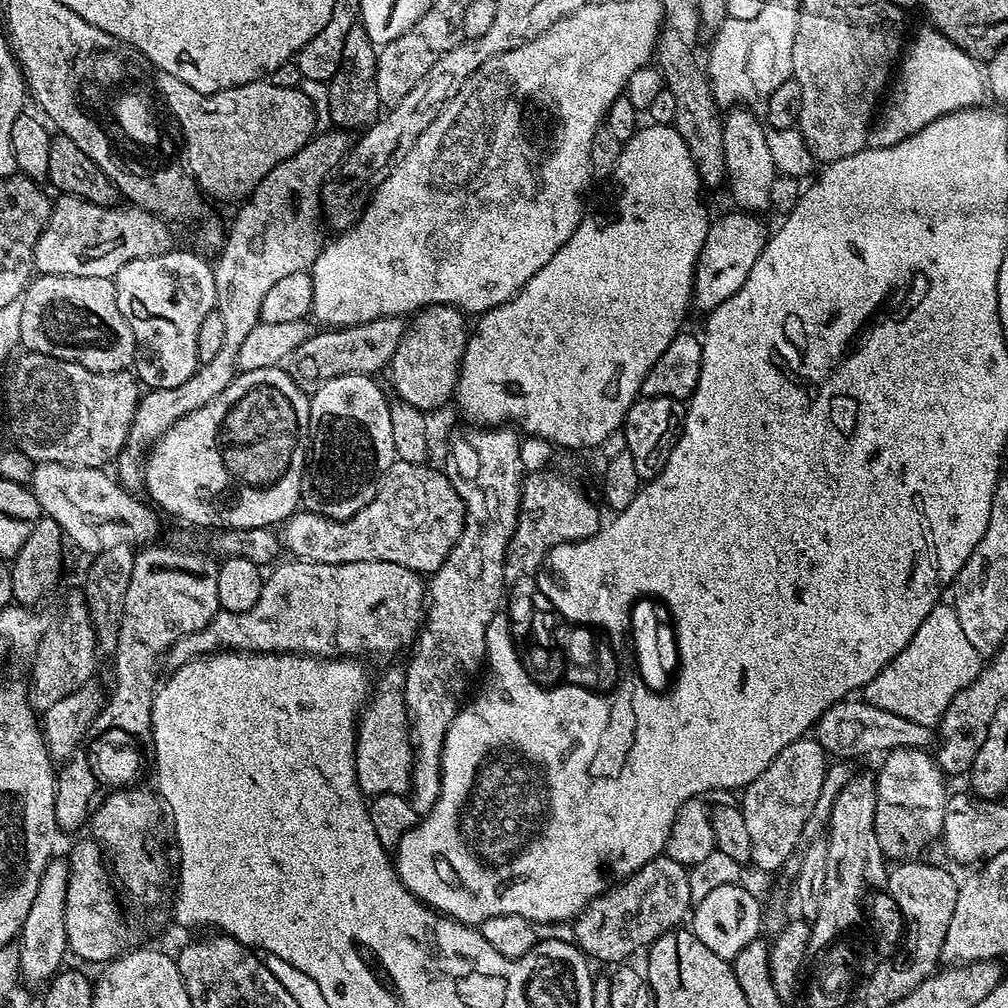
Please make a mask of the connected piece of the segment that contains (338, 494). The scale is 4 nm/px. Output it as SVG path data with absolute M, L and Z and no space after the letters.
M372 376L330 378L310 396L310 447L300 499L309 512L349 520L376 497L380 480L396 461L392 404Z

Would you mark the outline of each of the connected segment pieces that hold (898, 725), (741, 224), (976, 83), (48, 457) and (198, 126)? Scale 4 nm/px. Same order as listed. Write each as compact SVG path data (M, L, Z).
M845 698L829 706L816 720L814 738L823 746L829 757L840 762L852 758L848 756L868 756L871 752L887 754L893 748L926 750L938 740L933 725L910 722L908 718L876 708L863 698Z
M731 210L725 216L711 221L706 234L706 242L696 263L696 278L692 287L692 304L700 307L704 314L713 312L726 298L730 298L750 278L754 262L768 244L770 228L763 224L759 215Z
M924 26L910 44L911 40L895 69L894 79L878 112L878 122L868 129L867 147L894 146L946 114L977 107L983 101L980 99L986 96L986 76L981 65L954 46L954 42L937 28Z
M25 351L24 357L12 368L12 377L8 380L8 432L12 435L11 443L26 458L30 458L36 464L45 464L46 462L62 462L70 466L86 466L87 468L104 468L108 463L115 461L124 450L124 445L128 442L128 431L134 422L136 407L140 404L142 395L142 385L131 371L122 372L91 372L86 370L86 366L75 364L69 360L59 360L46 354Z
M163 74L162 82L163 103L181 128L182 153L187 169L196 177L196 185L200 191L211 199L213 196L216 200L240 202L251 196L258 182L262 182L262 178L266 178L266 174L270 174L274 166L290 159L317 131L316 112L300 88L283 88L267 82L257 82L237 88L222 88L218 92L199 92L186 86L186 82L174 78L174 74Z

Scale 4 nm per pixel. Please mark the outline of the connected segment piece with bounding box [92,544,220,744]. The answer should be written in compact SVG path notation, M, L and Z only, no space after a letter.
M152 544L135 553L130 583L123 595L118 642L112 653L116 686L95 718L93 731L120 729L139 743L152 741L153 698L162 657L174 642L206 627L220 610L217 561L194 550Z

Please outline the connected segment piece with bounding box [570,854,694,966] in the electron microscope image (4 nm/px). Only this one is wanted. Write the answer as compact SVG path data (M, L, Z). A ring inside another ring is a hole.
M661 854L646 862L633 876L613 883L600 896L595 896L571 921L570 928L576 935L576 947L585 956L620 966L631 961L628 959L639 948L647 949L662 934L679 929L693 904L688 869L667 854Z

